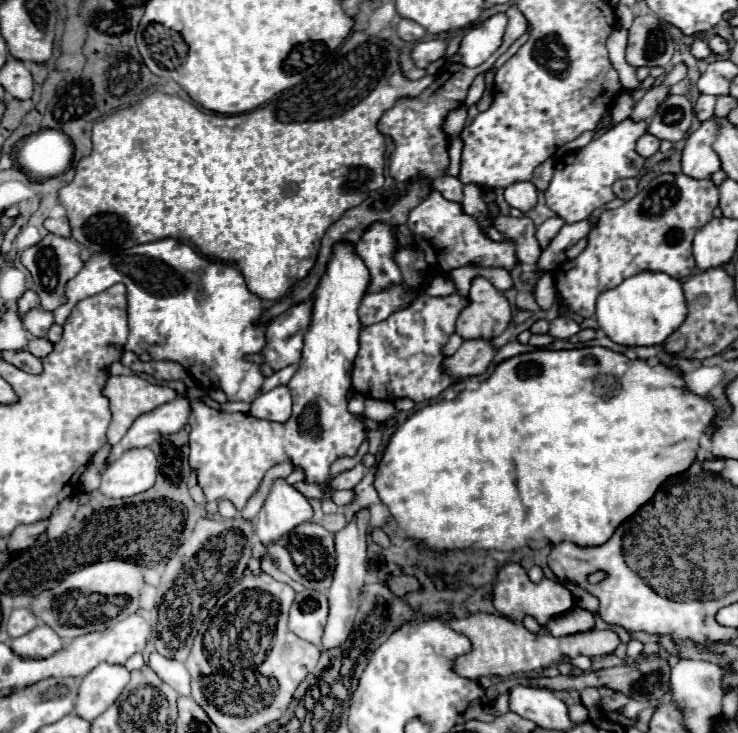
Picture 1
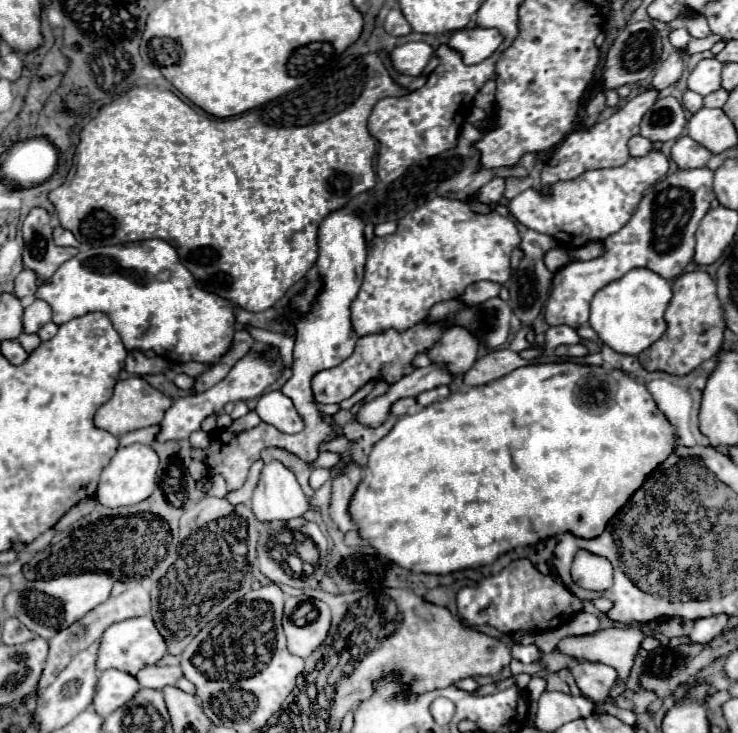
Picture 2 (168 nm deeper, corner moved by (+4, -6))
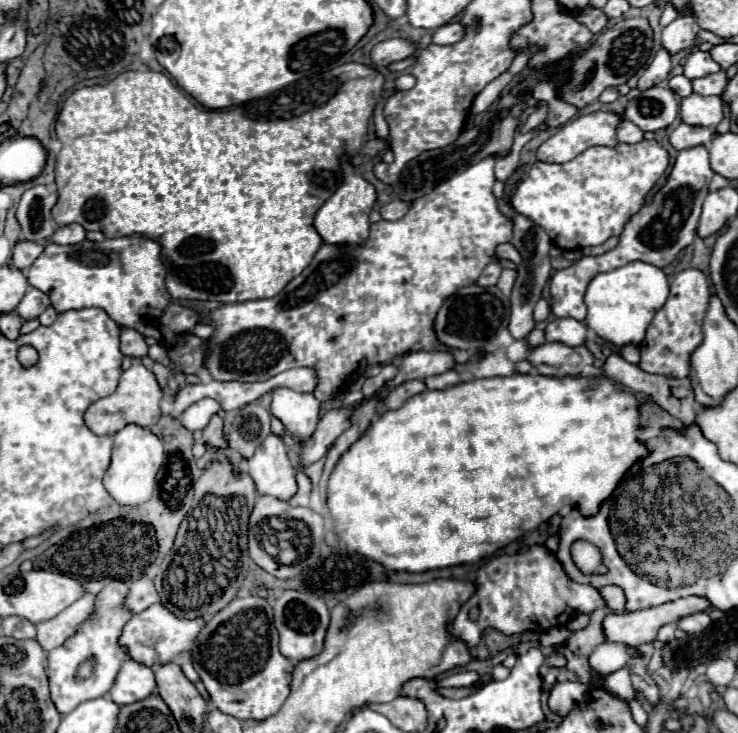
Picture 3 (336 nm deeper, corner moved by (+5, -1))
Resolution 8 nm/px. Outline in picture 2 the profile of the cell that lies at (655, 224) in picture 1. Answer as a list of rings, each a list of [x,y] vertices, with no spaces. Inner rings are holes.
[[[710,169],[676,171],[644,191],[638,209],[630,221],[614,235],[604,239],[604,253],[590,261],[570,261],[558,269],[552,279],[552,291],[546,305],[548,325],[580,327],[588,323],[592,297],[612,281],[622,279],[630,269],[650,269],[664,279],[676,279],[694,257],[694,235],[714,199]]]

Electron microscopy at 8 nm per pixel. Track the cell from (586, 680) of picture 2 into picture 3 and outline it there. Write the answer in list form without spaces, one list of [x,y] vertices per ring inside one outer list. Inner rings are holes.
[[[603,642],[593,650],[593,654],[589,656],[589,662],[597,674],[607,676],[629,666],[631,660],[637,656],[643,656],[637,648],[631,648],[621,642]]]

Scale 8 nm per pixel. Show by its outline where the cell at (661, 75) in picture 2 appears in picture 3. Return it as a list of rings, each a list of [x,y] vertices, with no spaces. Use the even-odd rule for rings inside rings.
[[[679,14],[671,24],[667,24],[663,28],[663,46],[667,46],[667,50],[671,50],[671,54],[685,50],[685,48],[693,46],[697,32],[699,32],[697,18],[691,14]]]

